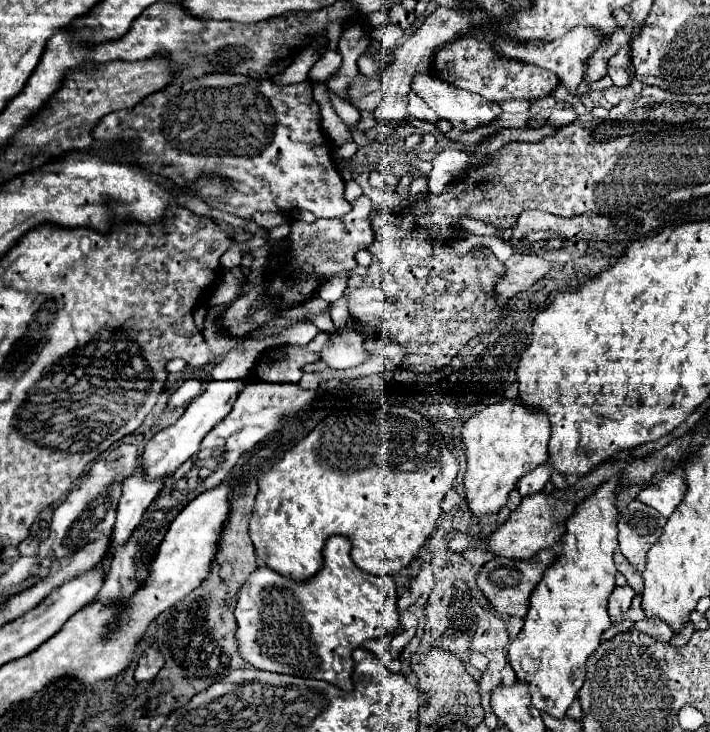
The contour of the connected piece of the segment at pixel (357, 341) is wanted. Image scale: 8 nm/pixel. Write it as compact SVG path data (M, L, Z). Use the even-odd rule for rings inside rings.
M345 327L345 329L335 331L335 333L329 337L329 343L323 347L319 359L321 359L327 367L331 367L331 369L349 369L349 367L361 365L367 357L369 357L369 353L363 349L363 339L361 339L361 335L359 335L355 329Z

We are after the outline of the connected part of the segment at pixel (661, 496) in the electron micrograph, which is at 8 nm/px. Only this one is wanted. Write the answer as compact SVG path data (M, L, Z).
M669 473L661 481L657 481L655 485L645 487L639 493L637 499L647 503L647 505L651 505L661 515L669 517L679 507L679 503L683 501L685 493L687 493L685 475L683 473Z

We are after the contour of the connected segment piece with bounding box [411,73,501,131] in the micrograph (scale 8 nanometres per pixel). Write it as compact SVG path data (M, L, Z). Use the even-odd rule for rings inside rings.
M417 73L417 75L413 75L411 91L417 97L421 97L441 119L447 119L453 127L457 127L461 131L469 131L469 129L475 129L475 127L481 127L481 125L489 125L501 113L501 109L499 109L497 103L491 103L491 101L487 101L481 95L457 89L455 85L449 85L447 81L441 81L439 77L433 77L429 73Z

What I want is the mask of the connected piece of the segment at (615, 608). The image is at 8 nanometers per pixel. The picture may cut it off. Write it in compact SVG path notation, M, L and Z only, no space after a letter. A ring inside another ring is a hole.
M629 585L617 587L613 591L611 599L609 599L609 615L611 615L611 619L617 619L621 613L625 613L629 609L629 605L631 605L631 601L633 601L635 595L637 593Z

